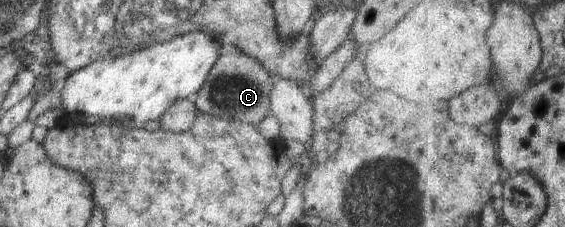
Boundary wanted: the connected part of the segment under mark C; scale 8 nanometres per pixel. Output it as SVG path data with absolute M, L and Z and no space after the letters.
M225 46L203 87L192 99L200 113L211 114L217 118L235 117L240 122L258 126L271 113L270 95L273 86L269 74L257 61L233 46Z

